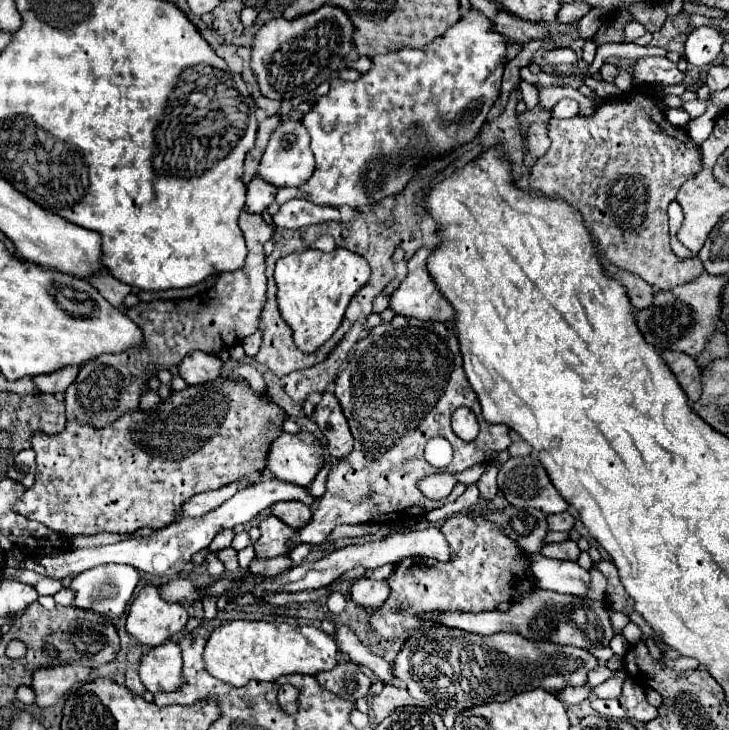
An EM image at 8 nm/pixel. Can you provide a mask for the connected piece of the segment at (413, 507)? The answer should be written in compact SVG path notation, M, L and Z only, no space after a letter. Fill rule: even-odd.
M394 316L392 322L376 326L370 336L362 338L356 344L356 356L350 360L348 368L338 374L334 394L350 424L350 432L354 436L354 450L348 458L338 460L334 464L326 480L326 494L314 506L312 522L298 530L298 536L292 538L292 544L306 542L306 544L318 546L332 534L332 530L338 524L354 524L354 526L368 524L368 522L394 524L396 520L424 516L426 512L434 508L454 502L466 490L466 488L460 488L460 482L454 486L450 496L442 500L430 500L418 488L418 482L422 478L438 474L438 468L432 468L424 460L424 446L434 436L442 436L448 442L452 442L454 460L450 462L450 466L440 470L440 472L450 472L450 474L460 474L468 466L474 466L474 464L488 464L496 452L506 450L506 446L510 444L506 426L488 424L482 418L480 402L462 370L462 356L458 350L458 340L454 336L454 322L442 322L442 324L440 322L420 322L416 318ZM460 406L470 408L480 422L480 434L472 442L464 442L452 430L452 414ZM366 492L372 492L372 496L366 498Z

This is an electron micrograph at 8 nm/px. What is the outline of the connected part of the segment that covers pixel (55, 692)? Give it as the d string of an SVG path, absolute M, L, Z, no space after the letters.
M78 664L36 670L32 682L32 688L36 690L36 704L42 708L56 704L74 684L88 680L90 672L92 668L78 666Z

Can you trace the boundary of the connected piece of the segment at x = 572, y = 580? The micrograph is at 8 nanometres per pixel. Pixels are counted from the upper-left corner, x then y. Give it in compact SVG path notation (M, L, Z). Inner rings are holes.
M530 554L530 566L536 586L544 590L580 598L588 596L590 592L590 572L580 568L576 562L556 562L540 554Z

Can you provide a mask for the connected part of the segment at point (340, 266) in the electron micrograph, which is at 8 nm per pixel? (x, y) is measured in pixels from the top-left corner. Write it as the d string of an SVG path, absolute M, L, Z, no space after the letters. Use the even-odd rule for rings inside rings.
M308 248L304 252L292 252L276 262L274 280L278 284L278 308L302 352L318 350L336 332L350 298L368 282L368 274L368 262L346 248L336 248L332 252Z

